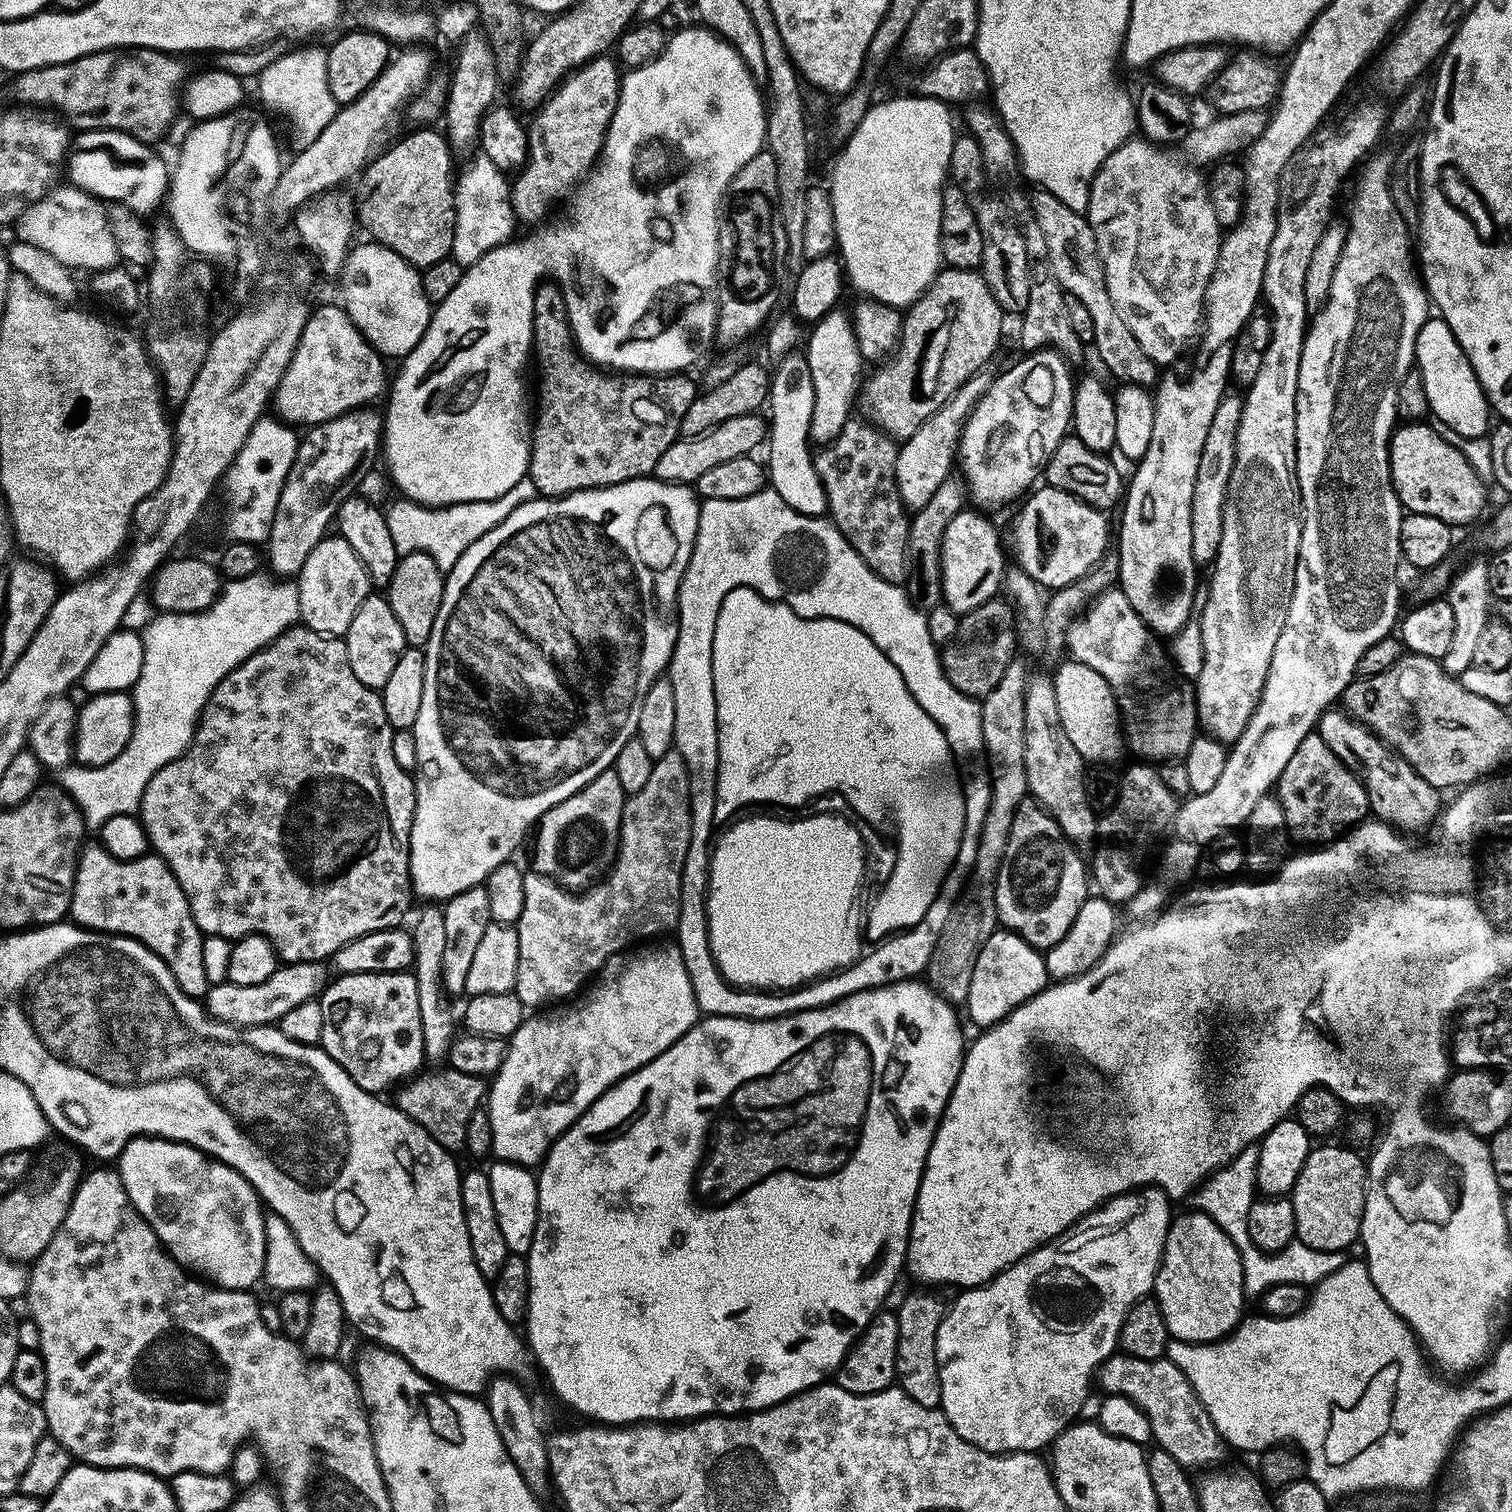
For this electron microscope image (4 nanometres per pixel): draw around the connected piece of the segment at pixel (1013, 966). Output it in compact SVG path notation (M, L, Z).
M997 930L990 942L982 946L982 954L978 954L978 966L974 966L974 982L970 982L966 1011L980 1030L987 1030L1010 1018L1014 1010L1045 992L1049 986L1045 953L1030 946L1030 942L1023 940L1018 934Z

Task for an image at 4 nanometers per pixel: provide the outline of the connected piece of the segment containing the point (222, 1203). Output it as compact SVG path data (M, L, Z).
M159 1138L131 1140L120 1155L118 1171L130 1202L181 1268L230 1292L247 1292L263 1281L266 1266L266 1208L248 1179L188 1144L175 1144L172 1140Z

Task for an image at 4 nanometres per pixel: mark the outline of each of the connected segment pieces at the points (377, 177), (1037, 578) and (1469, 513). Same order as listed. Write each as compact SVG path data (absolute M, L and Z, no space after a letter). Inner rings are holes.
M416 130L413 136L408 136L401 144L394 145L385 156L378 157L379 155L377 155L375 159L367 165L366 171L359 181L361 184L360 204L358 200L358 220L362 225L363 231L365 228L365 230L376 239L375 243L379 245L379 247L394 250L396 256L401 256L406 263L412 265L412 267L417 270L429 268L430 266L434 266L434 262L442 262L451 257L452 247L454 246L454 230L456 229L456 190L458 184L454 179L454 174L452 178L452 155L454 155L454 149L441 133L439 136L438 133L432 131L436 130Z
M1049 486L1042 487L1041 492L1039 490L1033 491L1031 495L1023 501L1024 509L1016 516L1016 521L1012 524L1012 544L1010 540L1010 548L1016 551L1016 560L1018 563L1019 571L1030 574L1030 578L1034 578L1034 582L1038 582L1046 590L1059 590L1061 588L1068 588L1072 584L1077 584L1079 580L1084 580L1101 562L1104 557L1109 555L1110 548L1108 548L1108 520L1109 518L1103 511L1096 508L1092 508L1086 502L1079 500L1078 497L1072 496L1069 493L1064 493L1060 489L1052 488Z
M1408 422L1397 427L1388 450L1392 485L1405 513L1426 515L1458 526L1472 524L1488 504L1485 481L1459 447L1444 441L1428 422Z

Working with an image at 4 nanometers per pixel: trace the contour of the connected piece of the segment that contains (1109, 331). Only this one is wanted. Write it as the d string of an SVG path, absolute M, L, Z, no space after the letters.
M1045 190L1037 193L1034 196L1034 207L1036 217L1042 222L1042 230L1046 233L1046 250L1050 254L1052 269L1065 293L1075 303L1077 300L1084 307L1085 314L1092 319L1096 352L1100 355L1101 362L1121 385L1155 389L1158 384L1158 366L1153 360L1146 358L1142 346L1138 346L1134 334L1130 334L1126 322L1122 322L1122 314L1118 314L1114 298L1110 298L1110 290L1106 286L1106 270L1102 254L1098 250L1098 238L1094 238L1092 223L1085 213L1070 210L1070 206L1066 206L1051 193Z

